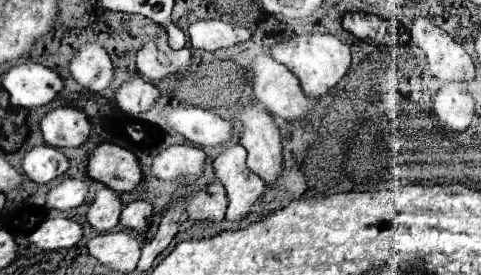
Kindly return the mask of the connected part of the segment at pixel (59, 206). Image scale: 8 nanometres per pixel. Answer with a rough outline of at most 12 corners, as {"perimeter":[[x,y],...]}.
{"perimeter":[[66,178],[46,192],[48,208],[80,206],[88,186]]}

